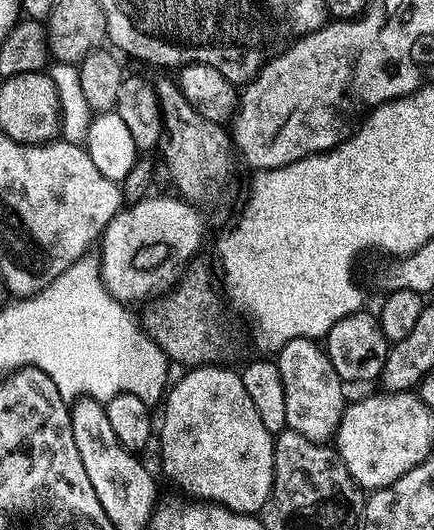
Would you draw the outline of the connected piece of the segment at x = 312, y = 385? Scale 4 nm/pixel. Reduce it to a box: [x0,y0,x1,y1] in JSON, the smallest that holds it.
[275,338,346,442]

